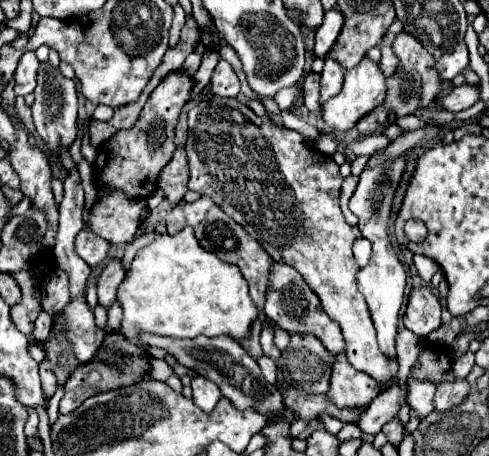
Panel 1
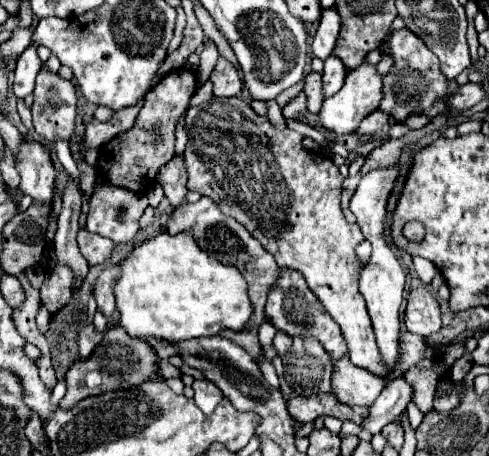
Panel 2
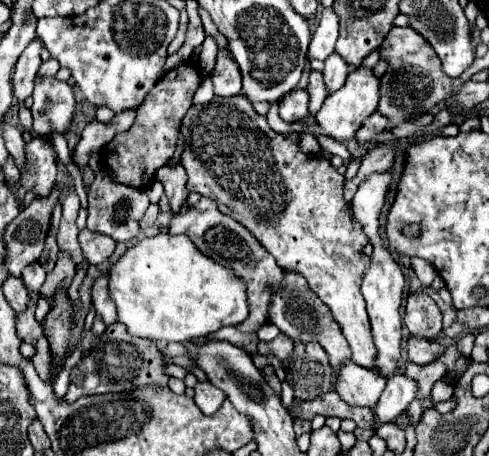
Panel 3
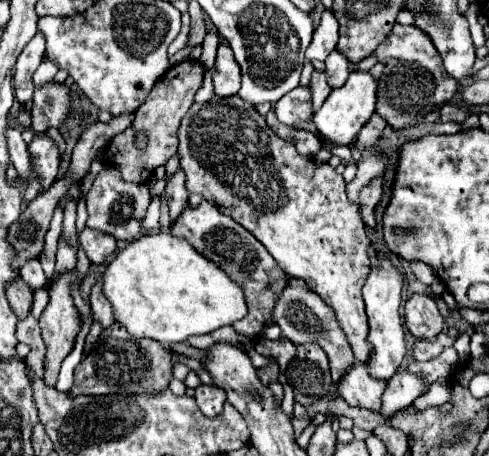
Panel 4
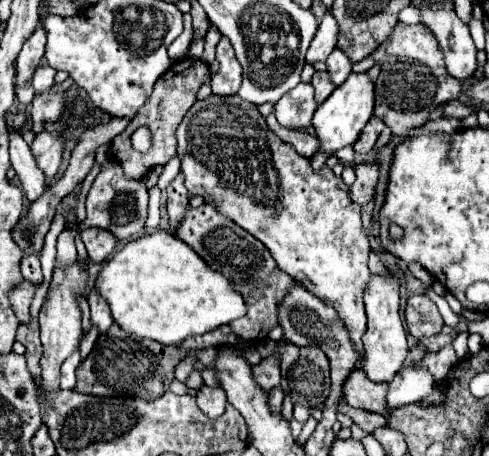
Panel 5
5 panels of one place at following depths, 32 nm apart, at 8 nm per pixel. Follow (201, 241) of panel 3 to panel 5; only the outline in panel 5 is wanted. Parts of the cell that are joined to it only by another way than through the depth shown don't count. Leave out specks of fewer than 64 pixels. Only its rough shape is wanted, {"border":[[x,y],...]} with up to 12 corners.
{"border":[[208,202],[176,236],[242,292],[230,324],[266,340],[294,284],[260,240]]}

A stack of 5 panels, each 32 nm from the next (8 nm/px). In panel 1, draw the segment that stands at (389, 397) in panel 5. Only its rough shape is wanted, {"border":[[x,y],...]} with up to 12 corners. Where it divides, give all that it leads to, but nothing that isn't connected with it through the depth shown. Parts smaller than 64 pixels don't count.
{"border":[[398,384],[382,390],[360,414],[356,426],[378,434],[398,414],[404,392]]}

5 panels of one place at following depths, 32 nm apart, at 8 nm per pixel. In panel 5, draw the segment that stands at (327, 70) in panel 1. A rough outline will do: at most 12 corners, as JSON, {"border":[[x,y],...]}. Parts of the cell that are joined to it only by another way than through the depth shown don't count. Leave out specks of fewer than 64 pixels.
{"border":[[340,48],[326,60],[334,86],[352,72],[352,62]]}

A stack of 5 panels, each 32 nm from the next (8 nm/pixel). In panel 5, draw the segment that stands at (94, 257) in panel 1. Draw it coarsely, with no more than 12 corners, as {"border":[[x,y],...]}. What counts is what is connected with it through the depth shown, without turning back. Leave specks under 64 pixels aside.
{"border":[[86,228],[80,238],[88,258],[104,262],[116,238],[100,228]]}

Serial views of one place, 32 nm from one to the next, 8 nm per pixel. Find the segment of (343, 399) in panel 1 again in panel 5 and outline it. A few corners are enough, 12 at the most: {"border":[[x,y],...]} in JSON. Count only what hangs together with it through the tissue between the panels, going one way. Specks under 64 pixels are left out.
{"border":[[362,366],[348,374],[342,398],[384,412],[388,384],[372,382]]}

